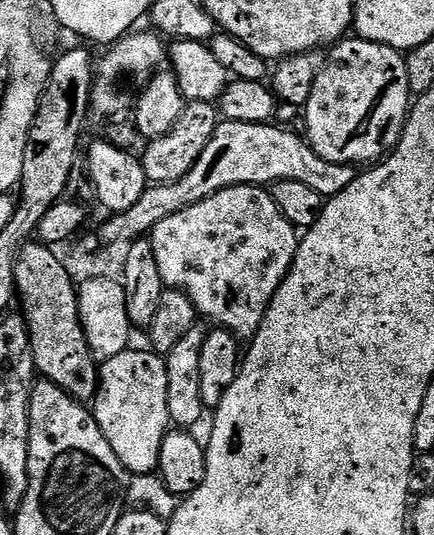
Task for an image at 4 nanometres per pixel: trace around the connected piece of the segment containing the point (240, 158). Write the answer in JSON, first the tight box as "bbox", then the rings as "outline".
{"bbox":[100,121,358,244],"outline":[[[221,121],[217,125],[214,136],[210,136],[210,144],[202,151],[202,156],[182,176],[182,180],[174,180],[161,186],[152,184],[142,192],[142,200],[121,214],[112,214],[109,222],[100,230],[100,242],[107,244],[116,241],[133,243],[138,238],[151,235],[152,229],[166,216],[174,216],[174,212],[182,212],[182,208],[190,208],[190,204],[198,204],[214,192],[222,192],[231,186],[263,186],[271,187],[273,182],[282,180],[299,180],[314,188],[325,200],[338,196],[350,184],[354,184],[358,173],[355,165],[343,166],[322,160],[318,152],[303,137],[277,124],[259,122],[258,124],[242,124],[241,122]]]}

